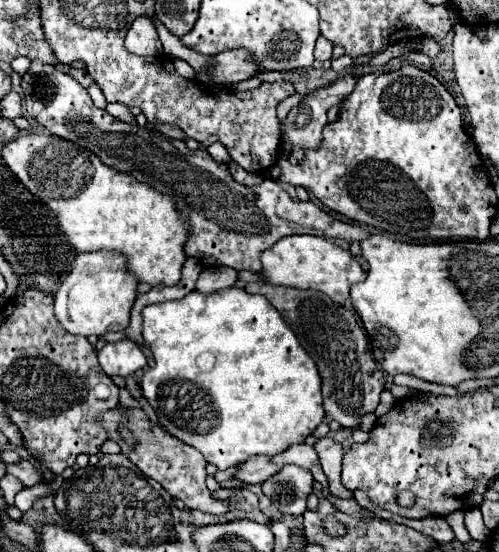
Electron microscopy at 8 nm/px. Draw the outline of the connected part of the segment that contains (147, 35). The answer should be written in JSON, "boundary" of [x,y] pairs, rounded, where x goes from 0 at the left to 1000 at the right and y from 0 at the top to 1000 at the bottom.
{"boundary":[[[275,33],[251,69],[251,83],[275,101],[323,101],[327,83],[303,33]]]}

